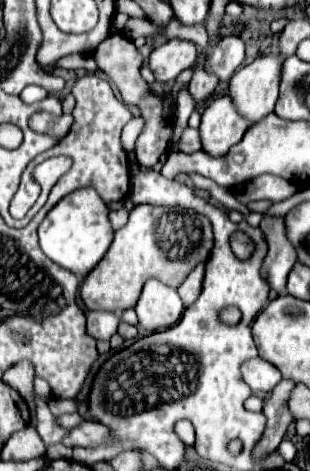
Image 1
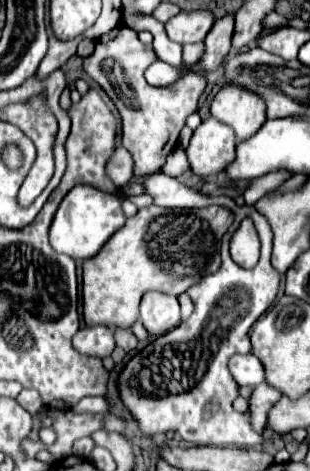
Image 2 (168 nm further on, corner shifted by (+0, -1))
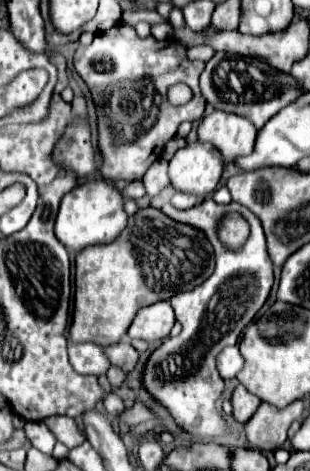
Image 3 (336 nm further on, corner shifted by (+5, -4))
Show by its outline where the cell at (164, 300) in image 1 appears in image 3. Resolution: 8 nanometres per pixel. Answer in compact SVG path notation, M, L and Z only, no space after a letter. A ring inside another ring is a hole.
M158 301L152 303L148 307L142 307L130 329L128 329L128 337L130 339L144 339L148 343L166 339L170 335L170 329L174 327L174 311L170 301Z

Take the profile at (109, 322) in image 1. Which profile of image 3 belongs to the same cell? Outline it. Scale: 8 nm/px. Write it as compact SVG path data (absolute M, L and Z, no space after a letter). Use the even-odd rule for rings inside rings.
M68 343L68 357L70 357L70 365L80 375L100 377L106 375L106 371L110 369L104 351L94 343L78 343L78 345Z

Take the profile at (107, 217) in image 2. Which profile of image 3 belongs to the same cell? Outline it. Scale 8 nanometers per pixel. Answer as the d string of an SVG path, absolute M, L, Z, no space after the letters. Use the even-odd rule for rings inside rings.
M92 177L80 185L76 185L72 191L68 191L62 197L60 211L56 217L56 235L66 245L68 251L78 253L88 245L106 245L112 243L120 231L126 227L126 211L124 211L124 199L120 189L114 181Z

